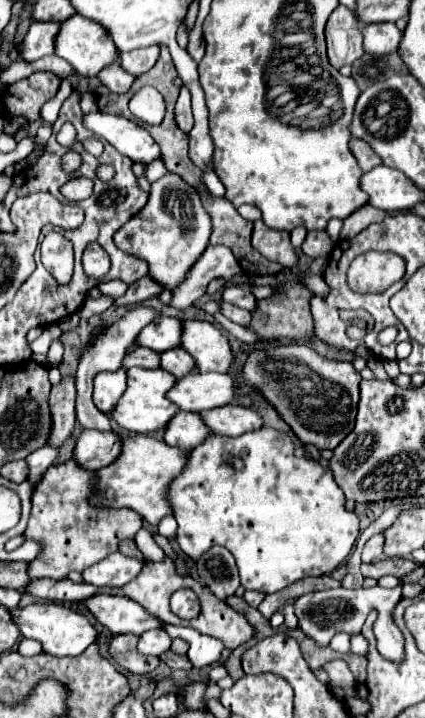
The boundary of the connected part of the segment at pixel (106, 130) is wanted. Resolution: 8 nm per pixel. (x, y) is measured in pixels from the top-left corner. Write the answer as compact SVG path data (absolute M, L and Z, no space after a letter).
M89 112L89 114L83 114L83 124L89 132L107 140L121 154L129 156L133 162L149 164L161 156L153 136L143 126L139 126L123 116Z

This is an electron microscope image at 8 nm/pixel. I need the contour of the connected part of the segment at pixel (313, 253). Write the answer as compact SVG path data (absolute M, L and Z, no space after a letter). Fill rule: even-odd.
M309 232L301 250L309 256L309 258L319 258L319 256L329 256L333 250L333 242L327 236L327 232Z

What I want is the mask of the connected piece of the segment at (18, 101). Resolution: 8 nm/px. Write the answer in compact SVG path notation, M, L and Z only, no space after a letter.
M33 72L29 78L19 80L7 88L7 110L21 114L27 120L37 120L43 104L55 96L61 78L53 72Z

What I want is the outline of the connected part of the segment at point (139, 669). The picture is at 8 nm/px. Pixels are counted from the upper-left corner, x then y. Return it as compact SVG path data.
M119 634L111 640L109 652L119 666L123 666L129 672L135 672L135 674L143 676L143 674L153 672L159 666L159 658L139 654L137 652L137 640L139 640L139 636Z

